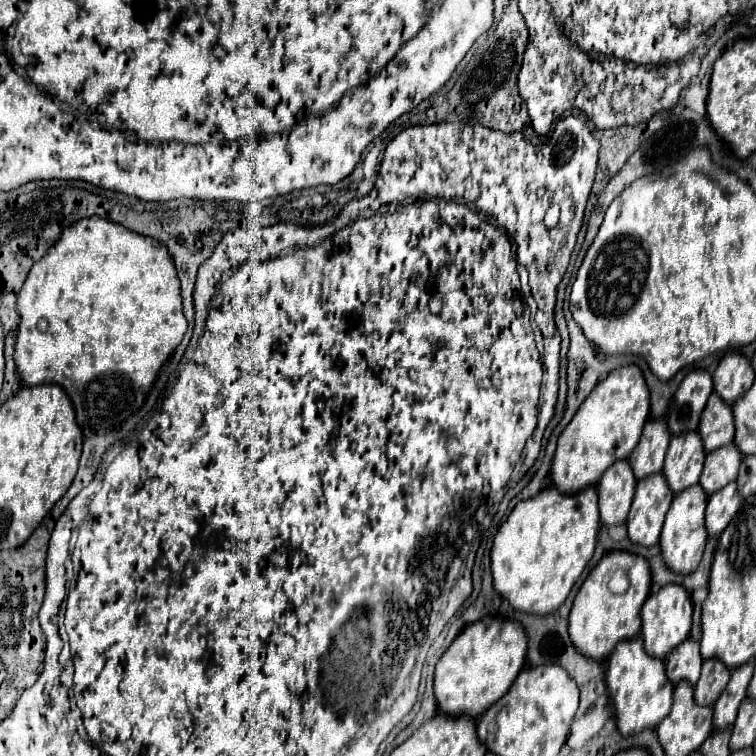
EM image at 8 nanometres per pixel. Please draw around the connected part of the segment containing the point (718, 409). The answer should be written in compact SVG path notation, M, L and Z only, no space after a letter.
M716 394L708 398L708 404L700 416L700 438L704 452L712 452L734 440L734 416L732 408L722 402Z

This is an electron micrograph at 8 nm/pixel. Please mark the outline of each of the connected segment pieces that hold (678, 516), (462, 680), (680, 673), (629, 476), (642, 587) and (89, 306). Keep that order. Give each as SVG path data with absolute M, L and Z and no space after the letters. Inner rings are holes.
M692 486L676 494L672 500L672 508L668 510L668 516L664 520L662 536L660 536L660 550L666 566L676 574L692 574L702 558L704 546L706 546L706 528L704 528L704 510L706 510L708 496L704 494L702 486Z
M482 618L466 626L450 648L442 654L434 674L434 696L438 710L448 716L478 718L484 714L508 688L524 666L528 638L518 622Z
M684 640L684 644L676 646L666 658L666 672L672 684L678 684L680 680L688 680L688 684L694 686L700 676L700 666L702 666L702 658L698 650L698 642L694 640Z
M628 460L614 462L598 482L600 498L600 522L604 526L624 524L632 498L634 498L636 478Z
M608 552L588 574L588 578L584 580L584 584L580 586L576 598L574 598L574 606L570 612L570 622L568 622L568 630L570 630L570 640L574 644L574 648L592 658L592 660L606 660L612 654L612 648L620 642L620 640L628 640L638 636L640 632L640 608L644 604L644 600L650 594L650 566L646 562L646 558L638 556L638 554L630 554L630 552ZM616 570L624 570L630 586L624 594L612 594L608 590L608 580L612 578L612 574Z
M90 216L84 218L80 222L76 222L72 228L66 228L60 236L60 240L42 256L42 260L30 270L26 282L22 284L20 292L18 292L18 312L20 312L20 326L18 326L18 336L16 336L16 352L14 352L14 360L16 360L16 370L24 382L24 386L36 386L42 382L50 382L50 384L60 384L72 404L74 404L74 412L76 412L76 420L80 424L80 428L86 430L110 430L116 428L118 424L122 424L126 418L130 418L134 412L138 412L150 392L152 382L156 380L162 364L168 360L168 356L176 350L176 346L180 344L180 340L186 334L188 322L186 316L182 314L182 298L180 298L180 280L176 276L176 268L174 262L166 250L166 246L162 242L156 242L154 238L146 238L140 236L132 230L126 230L120 224L108 222L100 216Z

